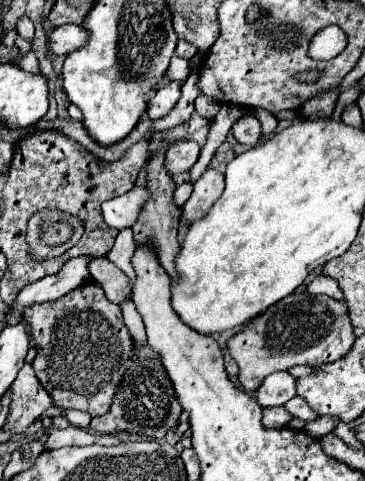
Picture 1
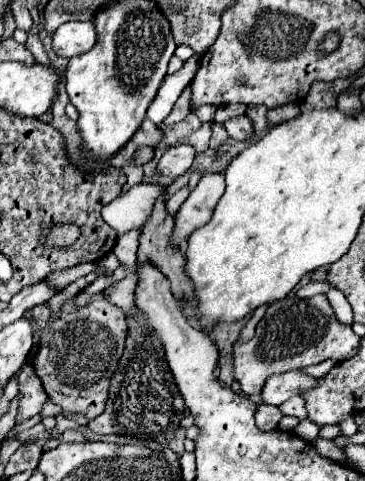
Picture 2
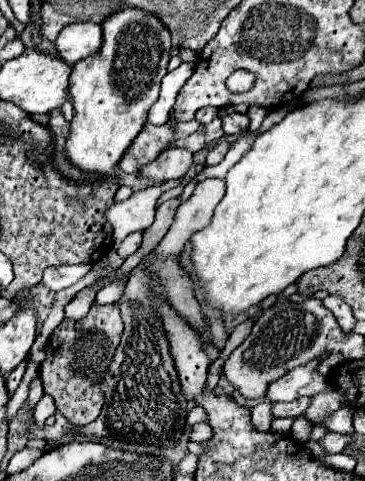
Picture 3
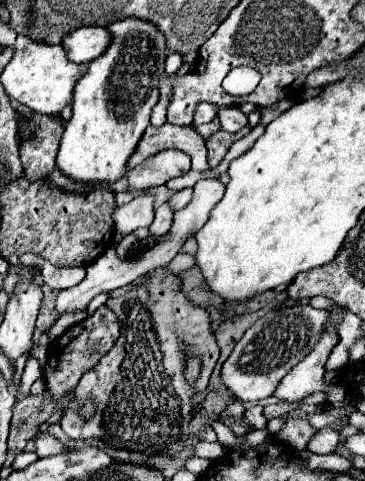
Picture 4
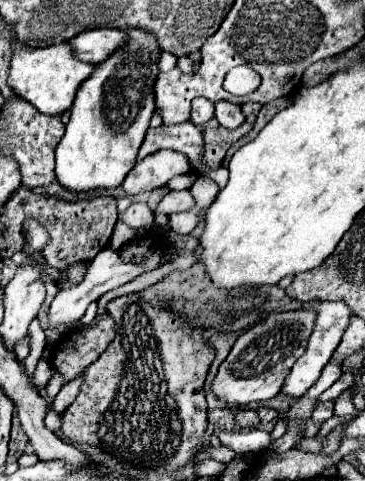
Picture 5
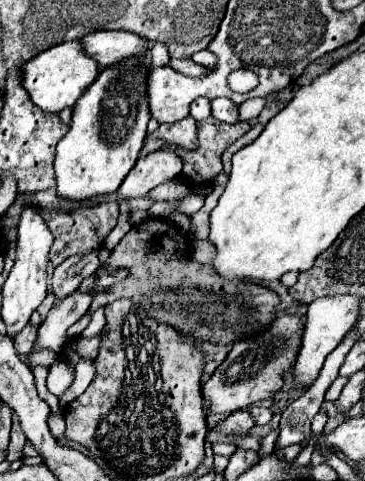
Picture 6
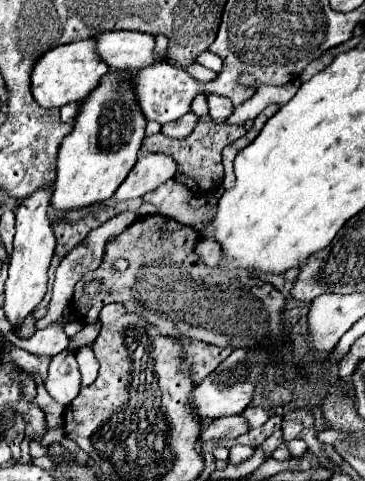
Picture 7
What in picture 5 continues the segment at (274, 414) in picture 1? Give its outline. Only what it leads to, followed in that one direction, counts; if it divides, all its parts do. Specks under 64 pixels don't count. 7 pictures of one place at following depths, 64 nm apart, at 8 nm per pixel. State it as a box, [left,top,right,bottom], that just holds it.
[234,410,260,428]

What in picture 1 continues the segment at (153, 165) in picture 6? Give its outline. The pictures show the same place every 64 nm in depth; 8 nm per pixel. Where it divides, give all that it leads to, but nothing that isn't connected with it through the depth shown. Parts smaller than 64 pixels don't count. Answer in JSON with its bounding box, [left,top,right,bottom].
[164,140,200,174]

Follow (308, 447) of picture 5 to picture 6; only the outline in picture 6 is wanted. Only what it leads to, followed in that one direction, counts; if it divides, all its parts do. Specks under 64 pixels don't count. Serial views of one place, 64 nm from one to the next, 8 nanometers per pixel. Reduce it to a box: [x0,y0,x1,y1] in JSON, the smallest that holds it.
[274,444,302,462]

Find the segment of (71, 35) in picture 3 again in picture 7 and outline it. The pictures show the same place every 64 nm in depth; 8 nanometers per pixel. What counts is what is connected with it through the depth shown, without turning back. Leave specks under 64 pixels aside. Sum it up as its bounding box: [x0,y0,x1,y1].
[96,32,168,70]

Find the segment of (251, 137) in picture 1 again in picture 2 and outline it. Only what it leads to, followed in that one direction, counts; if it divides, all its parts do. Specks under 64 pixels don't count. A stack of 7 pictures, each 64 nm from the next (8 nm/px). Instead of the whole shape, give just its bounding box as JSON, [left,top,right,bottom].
[224,116,252,140]

